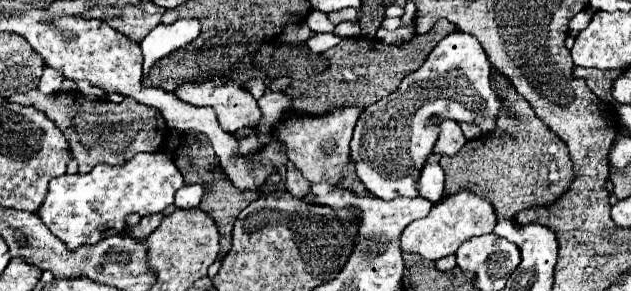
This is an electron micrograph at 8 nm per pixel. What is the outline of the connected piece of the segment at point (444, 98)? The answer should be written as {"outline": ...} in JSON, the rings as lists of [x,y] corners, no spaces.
{"outline":[[[463,32],[449,34],[433,48],[433,52],[419,70],[403,78],[401,86],[393,94],[367,106],[361,112],[349,152],[351,162],[355,162],[357,178],[373,196],[379,196],[383,200],[393,200],[397,196],[417,196],[419,190],[415,186],[415,178],[419,178],[419,170],[433,154],[433,146],[439,134],[439,120],[450,118],[456,122],[474,123],[480,127],[483,134],[493,134],[501,108],[503,100],[491,88],[491,62],[477,38]]]}

